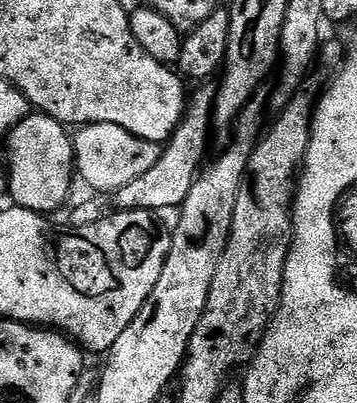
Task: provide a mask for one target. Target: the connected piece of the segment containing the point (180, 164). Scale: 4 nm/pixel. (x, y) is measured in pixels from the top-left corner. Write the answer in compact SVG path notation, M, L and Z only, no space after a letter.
M202 85L198 92L191 94L188 99L186 114L182 116L174 134L165 144L164 150L158 156L158 163L148 173L140 173L136 181L128 181L119 191L113 192L114 207L119 211L170 211L181 208L188 197L195 179L200 174L202 150L206 147L206 134L212 131L212 116L214 113L215 88Z

